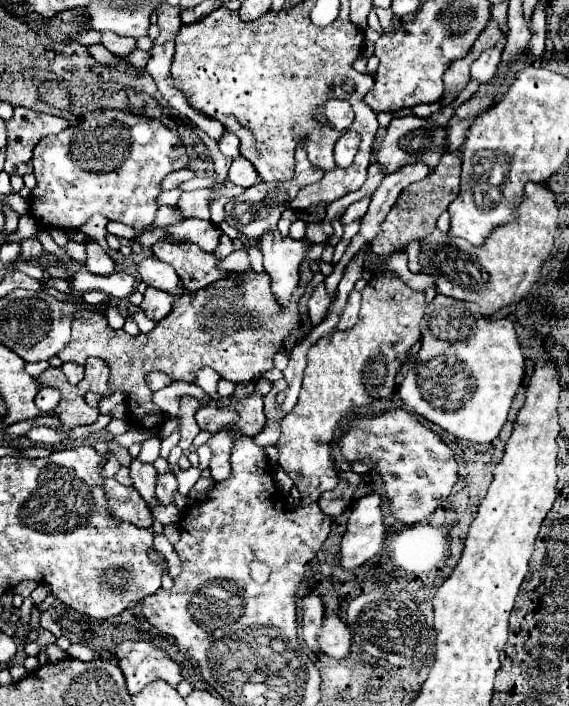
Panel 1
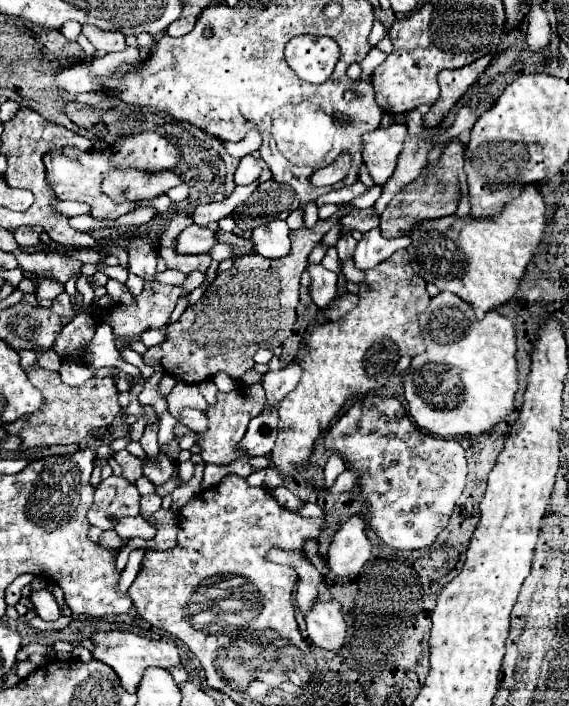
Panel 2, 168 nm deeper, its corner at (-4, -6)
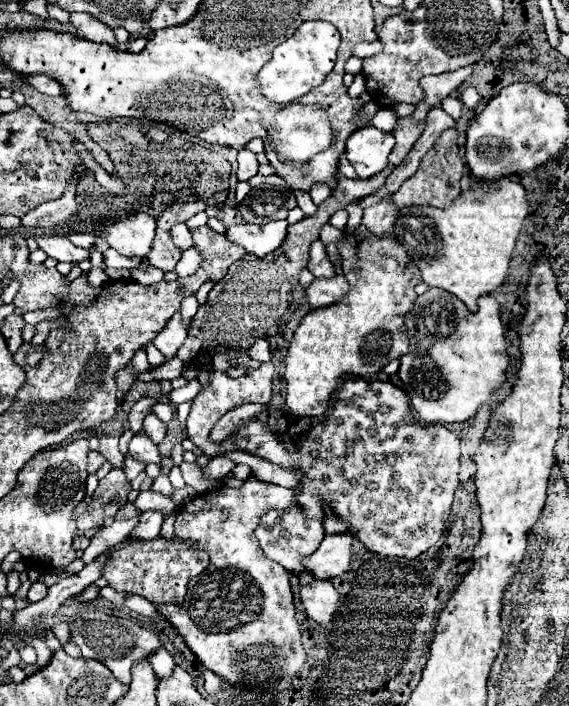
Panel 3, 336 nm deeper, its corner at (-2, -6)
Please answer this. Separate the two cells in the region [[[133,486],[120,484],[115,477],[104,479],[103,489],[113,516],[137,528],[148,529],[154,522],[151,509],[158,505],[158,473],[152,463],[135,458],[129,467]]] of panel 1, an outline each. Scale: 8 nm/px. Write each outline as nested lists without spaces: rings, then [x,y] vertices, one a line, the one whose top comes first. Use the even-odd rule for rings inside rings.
[[[135,458],[131,461],[129,470],[131,471],[133,487],[137,489],[140,497],[143,497],[149,509],[155,509],[158,505],[156,497],[158,473],[155,466]]]
[[[115,477],[104,479],[103,489],[113,516],[144,530],[152,526],[154,517],[151,509],[137,489],[120,484]]]

